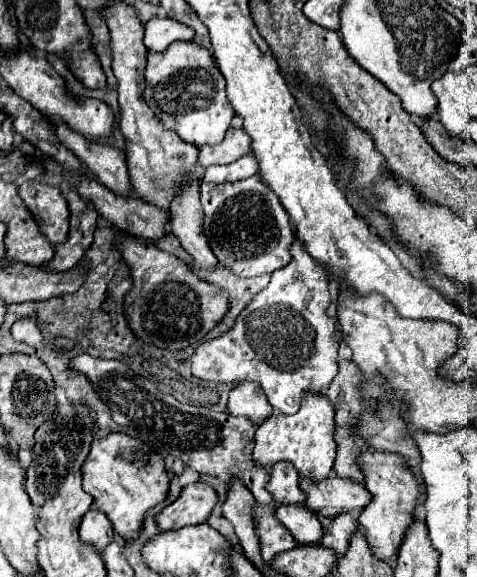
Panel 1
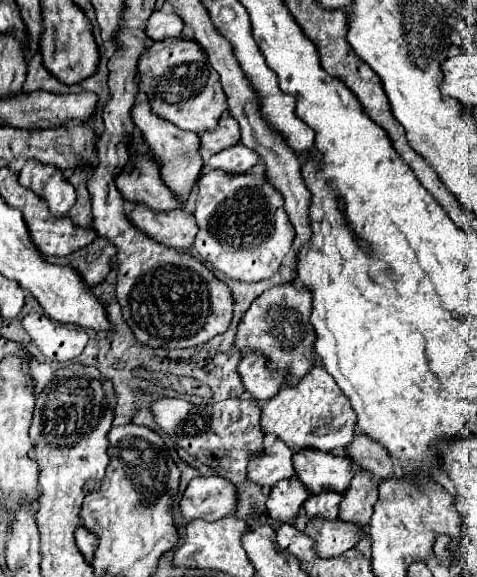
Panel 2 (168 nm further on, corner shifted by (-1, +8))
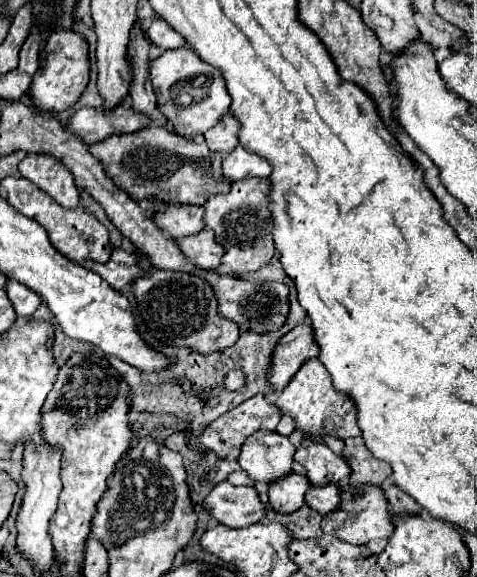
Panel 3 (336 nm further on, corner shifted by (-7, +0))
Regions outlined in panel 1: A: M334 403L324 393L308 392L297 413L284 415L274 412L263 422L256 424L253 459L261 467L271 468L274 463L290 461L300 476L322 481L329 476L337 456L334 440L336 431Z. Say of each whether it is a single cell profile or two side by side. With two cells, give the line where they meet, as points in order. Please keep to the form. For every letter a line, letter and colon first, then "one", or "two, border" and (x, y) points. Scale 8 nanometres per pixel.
A: one

